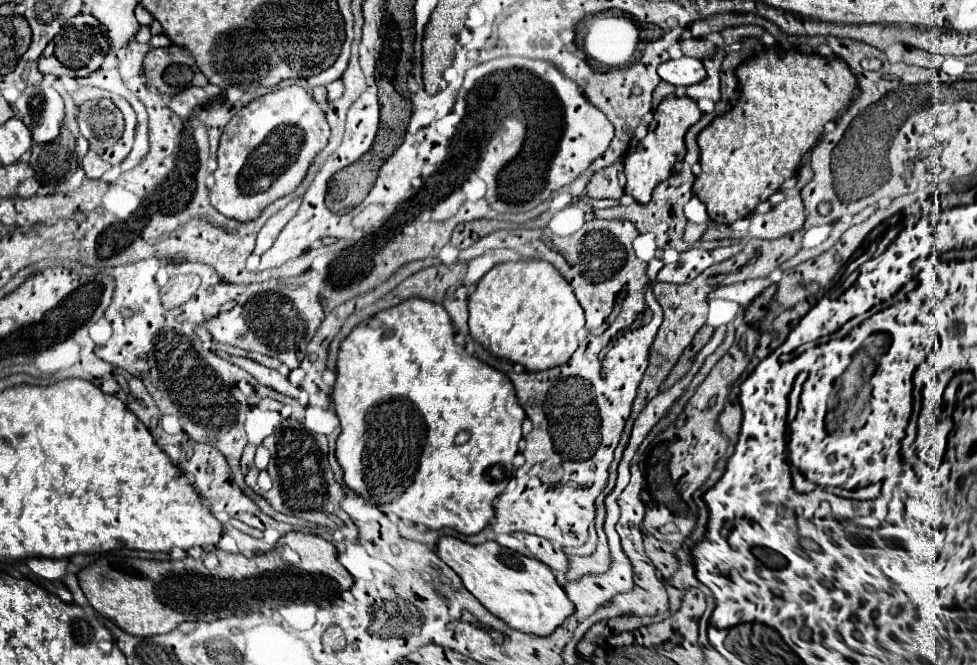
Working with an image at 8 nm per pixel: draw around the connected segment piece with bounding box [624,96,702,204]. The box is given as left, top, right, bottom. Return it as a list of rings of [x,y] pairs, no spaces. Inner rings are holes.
[[[666,98],[656,110],[654,118],[650,122],[648,134],[644,140],[636,144],[636,150],[630,152],[624,160],[624,176],[626,176],[626,194],[632,196],[640,204],[648,204],[652,198],[652,190],[670,178],[674,164],[680,162],[686,154],[684,146],[684,134],[690,126],[694,126],[700,120],[702,112],[690,98]]]

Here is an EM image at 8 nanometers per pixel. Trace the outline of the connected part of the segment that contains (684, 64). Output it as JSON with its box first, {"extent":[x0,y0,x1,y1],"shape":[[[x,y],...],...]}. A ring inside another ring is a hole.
{"extent":[658,58,706,86],"shape":[[[680,58],[680,60],[668,60],[658,66],[658,74],[668,84],[682,84],[692,86],[706,78],[706,70],[702,60],[696,58]]]}

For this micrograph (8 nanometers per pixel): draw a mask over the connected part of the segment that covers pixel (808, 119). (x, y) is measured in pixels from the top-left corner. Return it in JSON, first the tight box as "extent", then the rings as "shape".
{"extent":[694,46,858,226],"shape":[[[782,46],[756,54],[736,70],[736,76],[742,86],[738,104],[724,116],[714,118],[698,136],[702,172],[694,182],[694,196],[706,204],[710,220],[718,226],[730,226],[738,218],[750,216],[760,202],[780,190],[786,178],[796,176],[802,156],[814,148],[826,122],[836,120],[838,114],[852,104],[858,88],[856,76],[842,60],[826,60],[818,54],[800,54],[796,50],[784,50]]]}

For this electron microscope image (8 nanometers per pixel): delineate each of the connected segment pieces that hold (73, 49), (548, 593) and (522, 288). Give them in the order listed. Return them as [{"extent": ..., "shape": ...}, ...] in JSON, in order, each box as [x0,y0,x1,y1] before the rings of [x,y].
[{"extent":[38,14,100,76],"shape":[[[78,14],[74,18],[70,18],[64,28],[52,38],[52,42],[46,46],[46,50],[42,52],[40,60],[38,60],[38,70],[42,74],[54,74],[54,76],[84,76],[86,72],[78,72],[82,68],[86,68],[88,60],[100,52],[100,24],[96,22],[94,16],[90,14]]]},{"extent":[436,536,574,636],"shape":[[[442,536],[436,552],[462,578],[466,590],[488,612],[518,632],[548,636],[574,612],[574,604],[556,582],[554,572],[536,558],[526,558],[524,554],[508,550],[498,542],[472,546],[452,536]]]},{"extent":[468,260,584,372],"shape":[[[516,260],[496,264],[476,284],[476,290],[468,302],[468,310],[470,310],[468,318],[470,336],[490,354],[518,362],[530,372],[566,364],[574,354],[574,350],[578,348],[576,332],[584,326],[584,310],[580,308],[572,292],[572,286],[564,280],[564,276],[560,276],[560,272],[552,264],[542,260]]]}]

